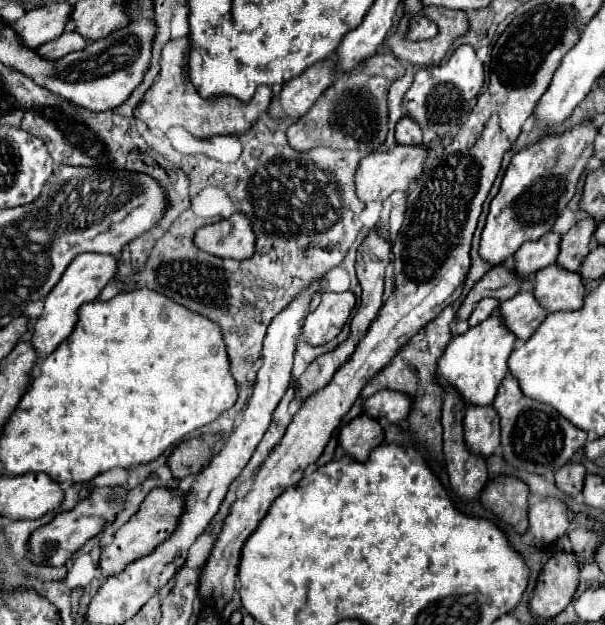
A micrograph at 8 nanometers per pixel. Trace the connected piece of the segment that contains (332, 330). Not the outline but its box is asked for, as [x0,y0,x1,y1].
[302,291,356,345]

